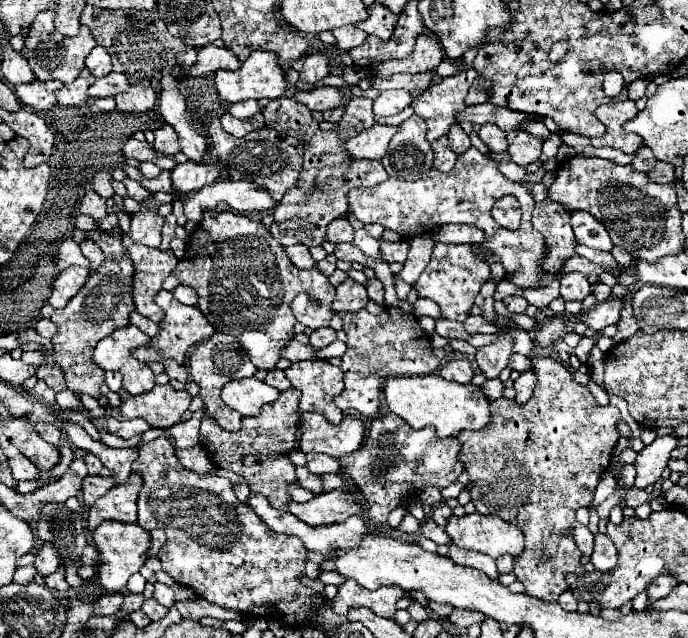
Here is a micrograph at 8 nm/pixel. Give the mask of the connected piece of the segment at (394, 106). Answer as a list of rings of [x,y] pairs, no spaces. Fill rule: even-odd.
[[[393,89],[393,91],[381,91],[379,97],[373,101],[373,113],[375,117],[385,117],[385,115],[397,115],[405,107],[411,105],[411,95],[403,89]]]

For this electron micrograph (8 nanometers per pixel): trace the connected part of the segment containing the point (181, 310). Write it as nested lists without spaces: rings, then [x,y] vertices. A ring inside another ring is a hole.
[[[169,291],[157,293],[155,303],[165,311],[165,317],[163,317],[161,323],[159,323],[159,329],[161,329],[161,331],[149,341],[149,347],[145,345],[145,347],[137,347],[137,349],[131,351],[137,361],[149,363],[149,361],[163,361],[163,359],[169,359],[169,357],[171,357],[171,359],[175,359],[177,363],[183,363],[183,361],[185,361],[185,351],[187,351],[189,347],[193,347],[195,343],[199,343],[199,341],[203,341],[203,339],[207,339],[207,337],[211,337],[211,335],[215,333],[215,329],[209,325],[209,321],[205,319],[205,315],[199,313],[197,307],[179,303],[179,301],[173,297],[173,293],[169,293]]]

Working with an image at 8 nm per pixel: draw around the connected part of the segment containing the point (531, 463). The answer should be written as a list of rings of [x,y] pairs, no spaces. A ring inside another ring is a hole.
[[[533,357],[531,369],[537,375],[533,397],[525,405],[515,405],[515,401],[499,399],[491,401],[491,419],[479,431],[459,433],[459,443],[463,451],[459,461],[463,461],[465,471],[471,477],[469,493],[471,501],[481,515],[497,515],[503,521],[519,527],[525,535],[525,551],[515,557],[515,575],[525,585],[525,593],[537,597],[539,601],[557,601],[559,595],[571,589],[565,581],[565,573],[577,573],[579,583],[583,581],[585,567],[581,563],[581,551],[573,545],[573,539],[565,535],[565,529],[573,525],[577,507],[589,507],[593,491],[601,475],[609,469],[613,459],[613,447],[619,439],[617,421],[619,409],[597,409],[599,403],[591,395],[587,385],[577,383],[567,367],[551,357]],[[543,555],[549,559],[543,561]]]

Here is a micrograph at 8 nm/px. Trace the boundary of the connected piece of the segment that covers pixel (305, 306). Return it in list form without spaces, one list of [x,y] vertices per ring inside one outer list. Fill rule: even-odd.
[[[305,293],[297,295],[293,301],[291,301],[291,309],[293,309],[293,315],[295,319],[303,325],[303,327],[309,327],[309,329],[321,329],[321,327],[329,327],[329,319],[333,315],[331,307],[325,307],[325,305],[313,305],[309,301],[309,297],[305,297]]]

